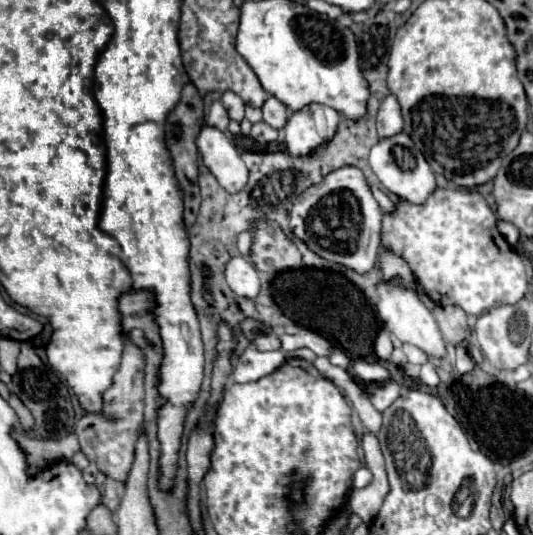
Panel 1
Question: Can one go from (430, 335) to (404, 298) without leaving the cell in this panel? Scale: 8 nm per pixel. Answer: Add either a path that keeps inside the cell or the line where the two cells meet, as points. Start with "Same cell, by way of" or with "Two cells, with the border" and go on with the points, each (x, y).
Same cell, by way of (416, 317)

